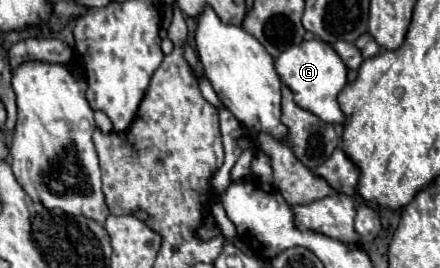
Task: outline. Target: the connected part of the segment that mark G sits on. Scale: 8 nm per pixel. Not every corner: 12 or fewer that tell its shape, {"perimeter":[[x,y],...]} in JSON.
{"perimeter":[[311,39],[275,57],[301,109],[345,121],[337,93],[347,67],[329,43]]}

